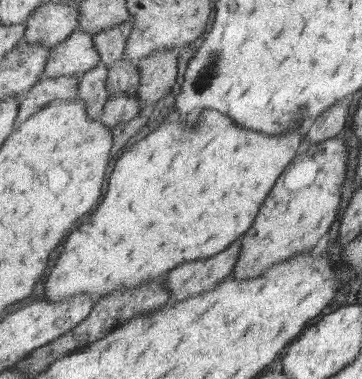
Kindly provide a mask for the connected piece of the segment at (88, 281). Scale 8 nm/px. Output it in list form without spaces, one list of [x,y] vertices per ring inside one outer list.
[[[207,111],[199,129],[191,129],[179,120],[165,121],[122,154],[109,179],[103,205],[71,233],[57,265],[49,273],[45,291],[38,296],[49,302],[65,302],[88,293],[97,304],[116,289],[137,289],[141,283],[169,274],[179,265],[207,260],[227,250],[254,226],[274,185],[304,148],[308,123],[296,121],[283,137],[267,137],[233,123],[233,119],[219,111]]]

